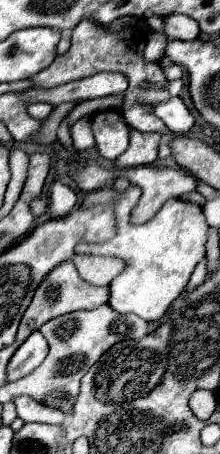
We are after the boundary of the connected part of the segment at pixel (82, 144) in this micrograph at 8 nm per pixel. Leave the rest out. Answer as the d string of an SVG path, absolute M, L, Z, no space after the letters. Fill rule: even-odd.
M82 118L82 120L78 120L78 122L72 126L72 140L74 140L74 150L76 150L76 152L90 150L90 148L96 146L88 118Z

